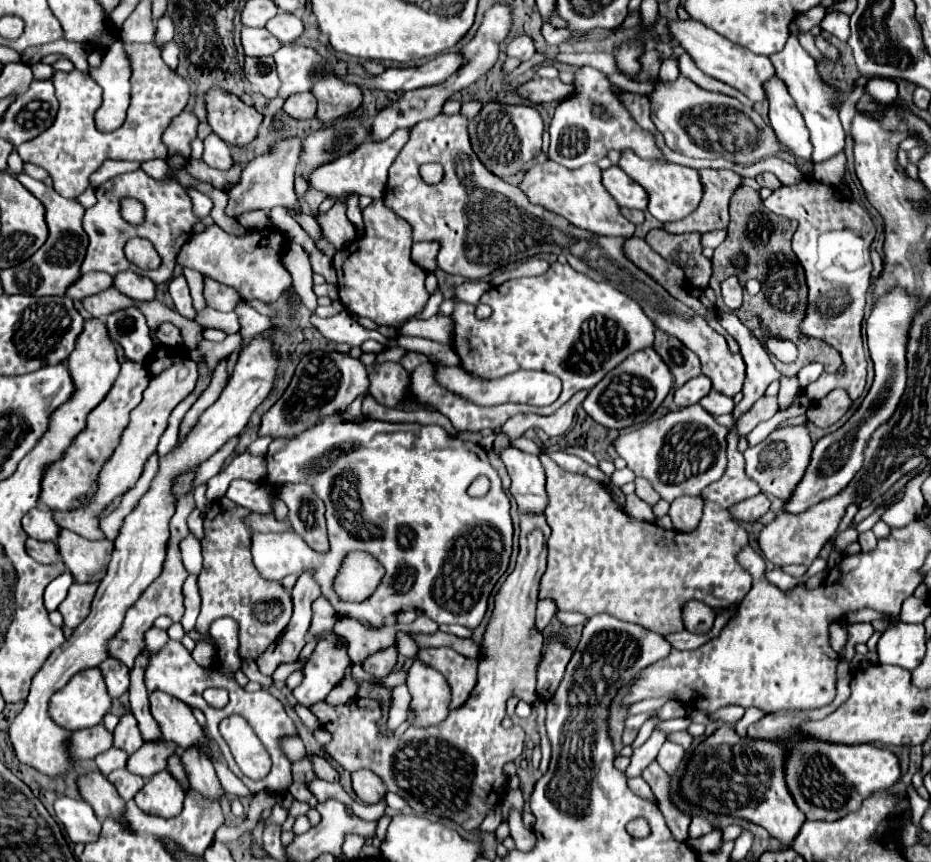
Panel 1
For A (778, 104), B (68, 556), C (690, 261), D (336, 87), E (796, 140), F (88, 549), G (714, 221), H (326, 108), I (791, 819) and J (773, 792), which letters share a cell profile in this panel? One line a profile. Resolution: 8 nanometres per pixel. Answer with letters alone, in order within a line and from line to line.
A E
B F
C
D H
G
I J

